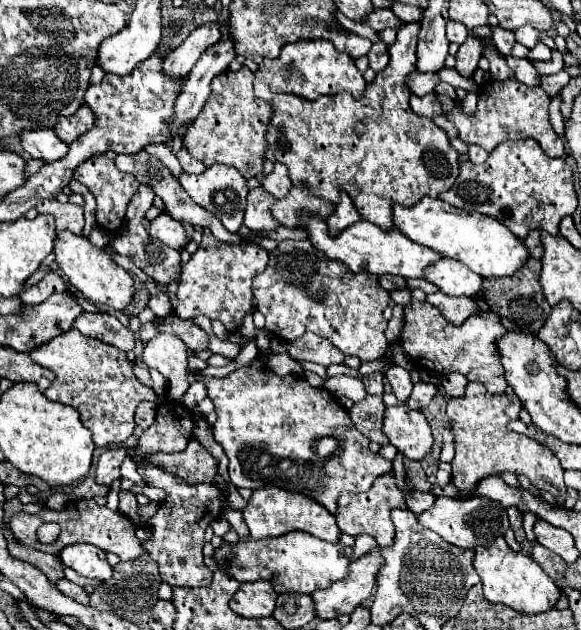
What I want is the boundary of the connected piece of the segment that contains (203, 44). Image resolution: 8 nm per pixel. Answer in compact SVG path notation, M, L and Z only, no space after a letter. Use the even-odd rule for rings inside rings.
M206 23L198 29L194 29L176 49L172 49L164 57L164 75L170 79L186 77L190 69L196 65L196 59L204 55L208 47L220 41L220 27L218 23Z

